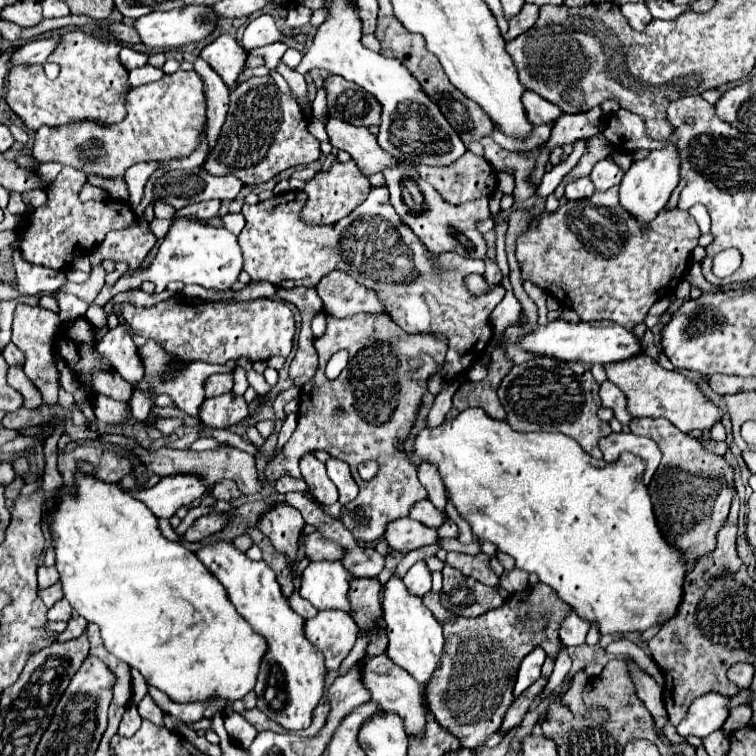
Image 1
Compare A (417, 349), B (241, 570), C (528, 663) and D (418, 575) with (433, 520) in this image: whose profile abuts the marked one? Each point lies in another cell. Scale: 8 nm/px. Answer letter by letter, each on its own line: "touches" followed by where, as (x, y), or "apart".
A: touches (413, 504)
B: apart
C: apart
D: apart

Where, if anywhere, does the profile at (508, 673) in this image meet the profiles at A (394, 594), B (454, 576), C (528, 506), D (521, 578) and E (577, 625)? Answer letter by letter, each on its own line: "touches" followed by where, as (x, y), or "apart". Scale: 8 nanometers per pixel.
A: touches (438, 622)
B: touches (465, 616)
C: touches (555, 593)
D: touches (520, 591)
E: touches (564, 614)

